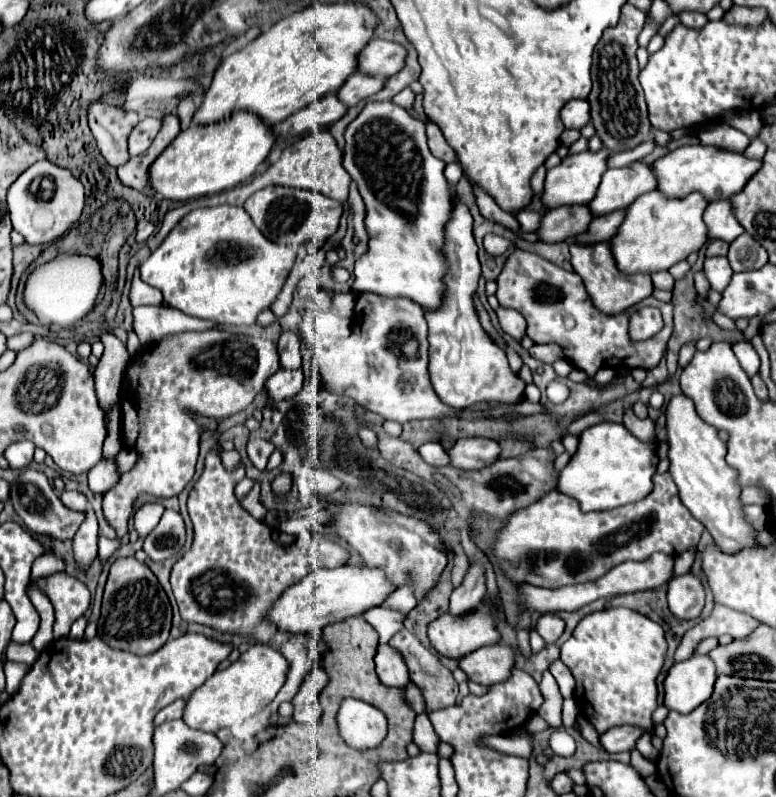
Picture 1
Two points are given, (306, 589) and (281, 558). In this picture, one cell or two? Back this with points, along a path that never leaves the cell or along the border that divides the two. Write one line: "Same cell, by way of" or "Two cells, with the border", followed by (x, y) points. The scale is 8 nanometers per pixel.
Two cells, with the border (279, 599), (284, 594), (284, 591), (288, 590), (288, 587), (295, 585), (298, 581), (304, 579), (306, 575), (312, 573), (312, 571), (325, 568)

